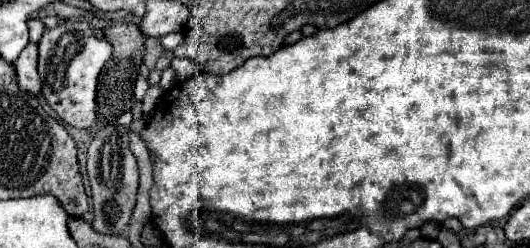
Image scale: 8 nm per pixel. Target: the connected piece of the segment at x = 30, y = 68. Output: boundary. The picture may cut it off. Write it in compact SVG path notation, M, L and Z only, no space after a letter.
M28 42L28 46L20 52L16 60L16 74L20 86L24 86L34 96L40 94L40 76L36 72L36 66L38 66L38 44Z

